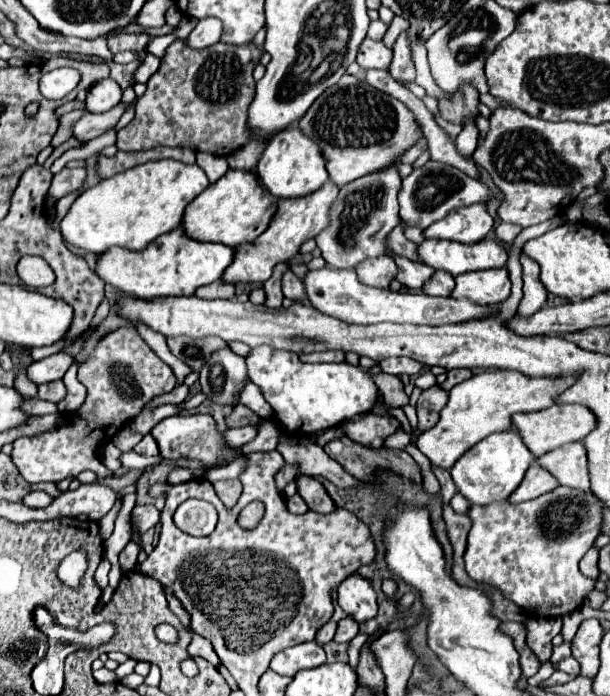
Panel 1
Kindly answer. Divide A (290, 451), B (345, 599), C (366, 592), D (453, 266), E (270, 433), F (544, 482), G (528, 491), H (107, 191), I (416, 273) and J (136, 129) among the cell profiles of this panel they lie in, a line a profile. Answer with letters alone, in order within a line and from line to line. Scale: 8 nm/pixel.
A
B C
D
E
F G
H
I
J

